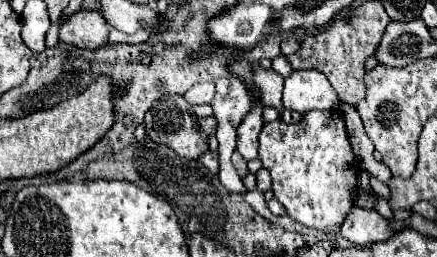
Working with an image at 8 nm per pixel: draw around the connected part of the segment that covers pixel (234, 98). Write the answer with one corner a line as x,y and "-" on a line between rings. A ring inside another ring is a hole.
231,75
231,77
225,77
225,79
217,79
215,85
217,85
217,93
215,93
213,101
211,101
211,107
213,107
213,115
217,119
217,141
219,141
219,173
217,173
217,177
219,177
219,181
223,183
223,187
227,191
237,193
237,195
245,195
247,189
243,187
243,181
241,181
241,177
237,175
237,171
235,171
235,167
231,163
231,155
235,151
235,139
237,139
235,131
237,131
239,123
243,121
243,117
255,105
255,99
253,99
251,91
247,89
247,85
239,77

